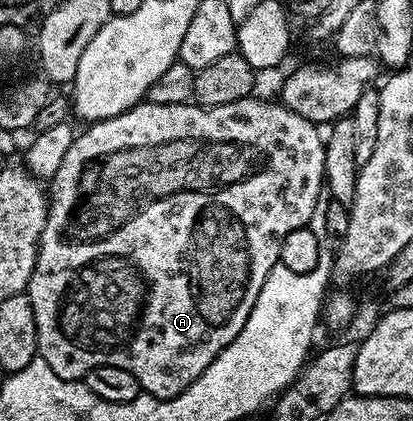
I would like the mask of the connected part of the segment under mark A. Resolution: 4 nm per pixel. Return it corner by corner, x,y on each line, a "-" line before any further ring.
250,97
243,101
235,101
231,105
215,105
214,107
203,107
192,101
180,103
179,105
159,105
158,103
150,103
142,101
137,106
132,107
129,111
119,113
110,119
98,119
90,122
85,132
78,134
74,138
71,149
67,149
67,157
63,157
63,165
59,165
59,169
53,175
51,180
51,190
48,192
49,212
47,213
47,221
43,225
43,233
41,240
37,243
37,260
35,261
35,269
29,278
27,294
31,301
31,309
35,309
35,329
37,330
37,354
40,359
47,361
47,365
51,365
51,369
55,369
55,373
64,379
84,380
87,372
95,369
99,365
119,365
119,369
127,369
127,373
135,376
135,381
139,381
142,392
146,395
154,395
156,399
173,399
179,393
183,393
189,386
211,365
211,361
220,351
227,345
231,345
231,341
235,341
235,337
239,337
239,333
243,329
243,325
247,325
247,317
251,317
251,309
255,305
255,301
259,297
259,289
263,289
263,281
267,281
267,273
271,273
271,269
277,264
281,257
281,246
287,237
287,233
291,233
295,229
306,226
309,222
314,209
318,207
318,199
323,192
323,184
325,181
325,141
318,124
307,121
303,117
299,117
299,113
295,113
290,107
285,107
280,101
273,103
264,103
258,97

